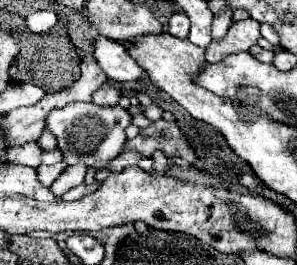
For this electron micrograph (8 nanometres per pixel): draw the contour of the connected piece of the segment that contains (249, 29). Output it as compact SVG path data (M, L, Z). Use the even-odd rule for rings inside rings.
M252 18L238 20L228 28L224 38L210 42L210 46L206 48L206 60L210 64L222 62L226 56L254 46L258 42L258 38L260 38L260 24L256 20L252 20Z

